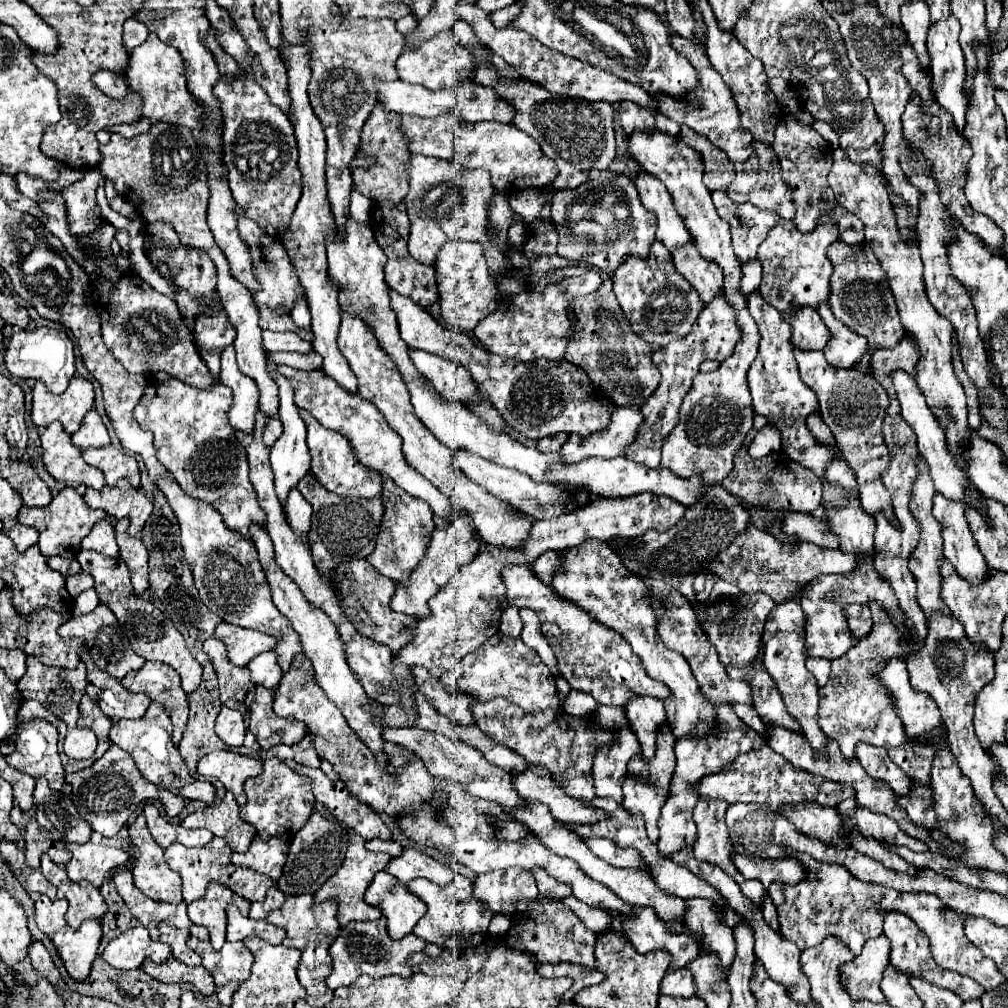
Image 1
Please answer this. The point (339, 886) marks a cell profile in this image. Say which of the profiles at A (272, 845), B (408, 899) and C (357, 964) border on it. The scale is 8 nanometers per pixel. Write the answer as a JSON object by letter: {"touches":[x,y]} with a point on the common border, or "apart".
{"A":"apart","B":{"touches":[365,891]},"C":{"touches":[361,920]}}

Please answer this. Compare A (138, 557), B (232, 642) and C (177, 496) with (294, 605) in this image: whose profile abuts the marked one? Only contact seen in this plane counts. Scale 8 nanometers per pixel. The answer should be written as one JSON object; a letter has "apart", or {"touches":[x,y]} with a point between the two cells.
{"A":"apart","B":"apart","C":{"touches":[272,598]}}

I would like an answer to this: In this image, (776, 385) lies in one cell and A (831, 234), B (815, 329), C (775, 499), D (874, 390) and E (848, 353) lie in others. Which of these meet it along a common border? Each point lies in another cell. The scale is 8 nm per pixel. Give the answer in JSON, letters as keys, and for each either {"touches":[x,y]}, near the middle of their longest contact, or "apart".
{"A":{"touches":[768,302]},"B":{"touches":[790,328]},"C":{"touches":[808,468]},"D":{"touches":[804,382]},"E":"apart"}

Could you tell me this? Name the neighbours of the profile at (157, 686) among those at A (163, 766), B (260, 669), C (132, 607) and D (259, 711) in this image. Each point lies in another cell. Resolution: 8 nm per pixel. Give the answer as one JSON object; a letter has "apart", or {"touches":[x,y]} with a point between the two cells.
{"A":{"touches":[169,720]},"B":"apart","C":{"touches":[171,668]},"D":"apart"}

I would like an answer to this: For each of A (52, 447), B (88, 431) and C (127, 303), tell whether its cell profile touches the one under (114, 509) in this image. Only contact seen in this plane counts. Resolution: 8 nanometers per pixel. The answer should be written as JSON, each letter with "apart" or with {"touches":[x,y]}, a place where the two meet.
{"A":{"touches":[96,488]},"B":"apart","C":"apart"}

